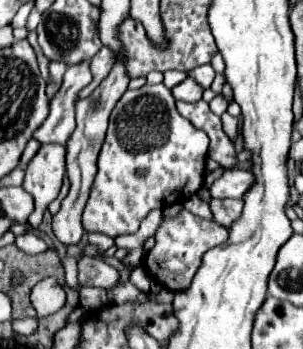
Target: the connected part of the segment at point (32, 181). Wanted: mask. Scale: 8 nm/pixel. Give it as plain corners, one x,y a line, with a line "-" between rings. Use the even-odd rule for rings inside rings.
50,143
46,147
40,147
26,167
22,187
34,197
34,211
28,219
32,227
40,225
44,211
56,199
62,187
62,179
66,173
64,161
66,161
66,147

